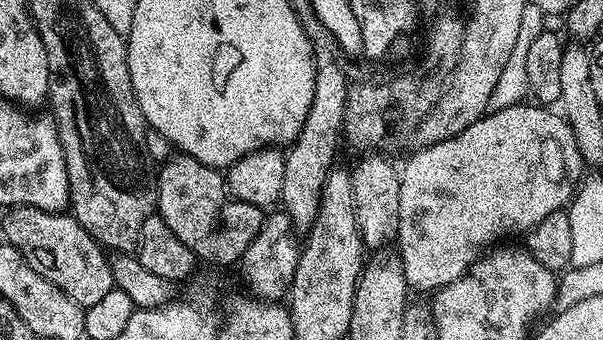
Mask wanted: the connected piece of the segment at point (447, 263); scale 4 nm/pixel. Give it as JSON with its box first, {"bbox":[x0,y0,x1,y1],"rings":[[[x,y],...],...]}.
{"bbox":[396,103,584,291],"rings":[[[537,103],[487,113],[472,123],[472,127],[464,127],[456,135],[414,152],[418,153],[412,154],[410,162],[400,169],[400,219],[396,238],[396,252],[411,290],[437,291],[460,279],[491,246],[501,242],[498,241],[501,237],[513,233],[525,235],[540,219],[565,210],[584,177],[584,162],[572,127],[561,112]]]}

